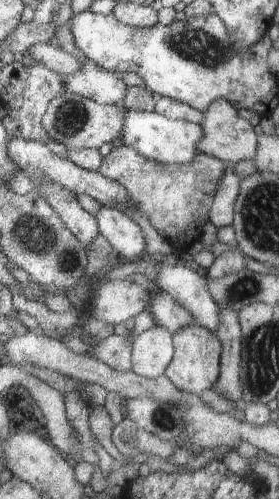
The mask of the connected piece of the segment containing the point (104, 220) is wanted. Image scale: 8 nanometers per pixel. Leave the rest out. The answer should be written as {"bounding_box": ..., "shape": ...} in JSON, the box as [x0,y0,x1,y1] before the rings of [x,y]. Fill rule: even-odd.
{"bounding_box":[96,205,148,261],"shape":[[[101,205],[96,213],[96,220],[100,234],[110,241],[118,255],[122,255],[127,261],[133,261],[146,254],[148,242],[144,230],[124,211]]]}

